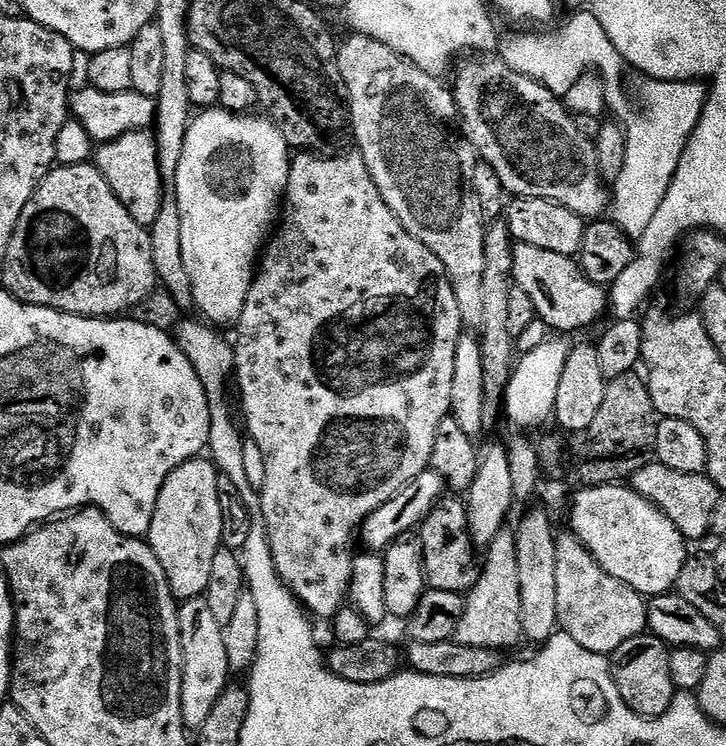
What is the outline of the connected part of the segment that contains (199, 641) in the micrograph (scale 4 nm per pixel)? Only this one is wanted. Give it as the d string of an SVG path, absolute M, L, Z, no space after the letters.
M197 598L183 601L179 605L180 645L184 651L184 677L182 678L182 718L185 729L198 730L206 722L214 702L230 683L230 671L227 664L224 629L210 614L207 599Z

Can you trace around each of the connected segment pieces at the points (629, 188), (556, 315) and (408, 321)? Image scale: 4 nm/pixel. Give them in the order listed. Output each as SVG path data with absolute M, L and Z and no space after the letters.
M635 70L630 74L626 90L640 104L640 109L626 123L628 146L625 165L614 184L615 195L616 192L620 195L614 220L629 236L636 238L646 230L646 226L650 226L649 214L655 212L672 184L672 176L678 170L678 162L686 150L688 139L694 134L704 113L708 88L700 82L654 80Z
M516 244L512 249L512 278L515 287L530 298L537 317L547 322L556 334L576 332L600 320L610 308L610 296L601 285L590 282L571 256L554 254L554 250L538 250L538 246Z
M300 154L297 155L300 157L295 157L295 159L292 160L292 169L288 175L288 191L286 193L286 199L282 204L282 223L275 229L274 235L269 239L262 253L262 259L258 264L258 271L255 273L252 285L248 291L246 306L242 306L242 314L234 325L234 331L236 331L236 338L234 337L236 354L234 384L235 387L236 384L240 387L240 404L244 407L244 420L242 418L242 424L246 429L247 435L254 442L258 442L258 450L262 450L262 454L266 457L266 482L263 488L259 489L259 493L261 498L261 512L264 515L265 526L268 528L268 545L272 551L274 566L276 567L277 574L283 578L284 585L292 591L293 596L300 601L301 605L303 605L313 617L327 616L327 618L334 617L341 608L345 607L350 578L352 577L352 561L354 559L352 543L357 543L358 533L361 531L361 525L364 520L374 514L384 503L394 499L407 484L418 478L432 463L432 451L434 450L436 435L438 434L438 426L442 426L442 422L449 419L452 410L455 354L458 350L458 342L466 328L462 314L458 310L458 298L454 298L452 283L446 274L446 270L442 266L442 262L430 249L426 246L422 246L422 242L418 242L418 238L414 238L410 235L402 226L402 222L398 222L398 218L390 210L390 206L386 206L382 194L378 194L378 186L374 186L374 178L370 178L370 170L366 166L363 157L359 154L353 154L353 156L348 155L349 154L328 154L321 158L316 154Z

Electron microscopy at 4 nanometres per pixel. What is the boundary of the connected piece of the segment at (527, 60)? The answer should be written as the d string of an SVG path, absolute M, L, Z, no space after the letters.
M583 9L575 11L569 18L568 22L554 32L542 34L543 31L536 34L528 32L524 34L508 34L501 37L500 40L500 58L504 64L508 65L510 70L515 73L522 74L524 77L530 77L532 80L539 82L546 86L555 96L564 98L575 84L587 74L593 73L597 70L603 77L607 79L618 78L625 71L628 70L628 65L618 53L618 48L614 46L610 38L606 35L606 30L603 29L602 24L591 9Z

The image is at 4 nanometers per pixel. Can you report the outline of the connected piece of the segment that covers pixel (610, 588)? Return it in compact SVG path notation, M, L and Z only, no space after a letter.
M564 530L556 537L558 554L558 625L578 646L608 656L622 642L645 635L648 625L648 604L645 597L626 582L614 578L589 554L581 540Z

